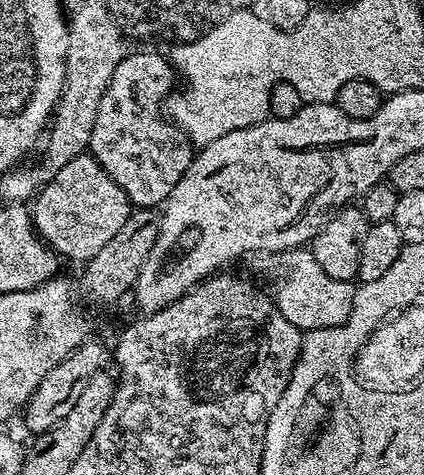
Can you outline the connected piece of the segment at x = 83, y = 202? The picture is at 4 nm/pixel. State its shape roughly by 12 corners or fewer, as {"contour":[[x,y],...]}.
{"contour":[[91,154],[31,204],[58,257],[95,258],[127,222],[127,194]]}

